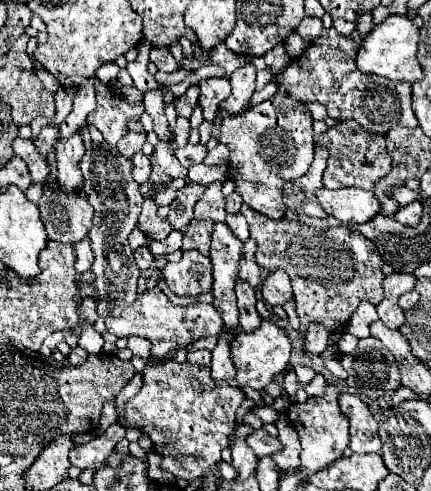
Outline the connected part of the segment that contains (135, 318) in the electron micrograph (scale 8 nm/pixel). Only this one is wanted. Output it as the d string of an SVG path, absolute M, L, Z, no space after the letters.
M158 287L144 291L134 305L126 307L120 315L110 315L106 317L106 329L118 337L128 337L128 335L140 335L146 337L152 343L150 357L154 359L166 359L168 353L174 353L190 343L194 343L200 337L218 337L222 331L224 323L220 313L206 303L192 303L186 307L174 305Z

